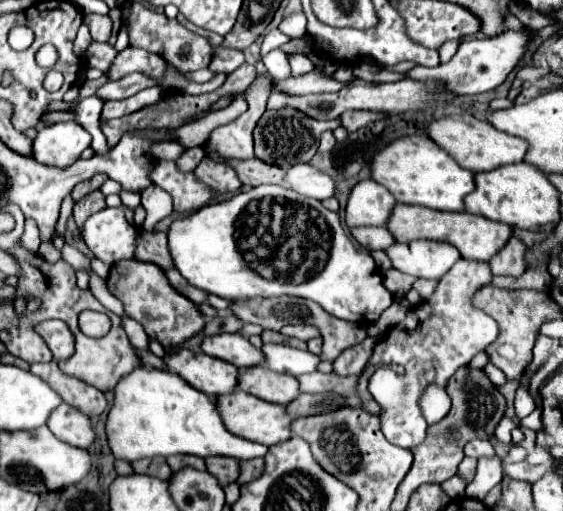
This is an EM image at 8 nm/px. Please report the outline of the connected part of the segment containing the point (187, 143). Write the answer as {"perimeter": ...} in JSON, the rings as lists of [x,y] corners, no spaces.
{"perimeter":[[[238,94],[238,98],[236,98],[228,108],[210,112],[210,114],[206,114],[204,118],[200,118],[200,120],[196,120],[196,122],[190,122],[190,124],[186,124],[186,126],[182,126],[182,128],[178,128],[178,130],[174,130],[166,140],[178,142],[184,150],[194,148],[194,146],[202,146],[204,142],[208,142],[208,136],[210,136],[210,132],[212,132],[214,128],[232,122],[232,120],[234,120],[236,116],[240,116],[244,110],[246,110],[244,94]]]}

